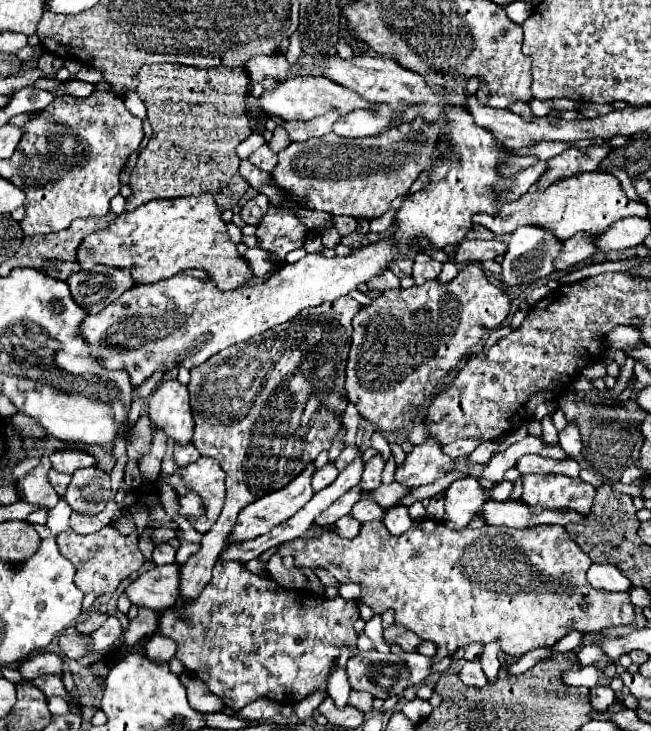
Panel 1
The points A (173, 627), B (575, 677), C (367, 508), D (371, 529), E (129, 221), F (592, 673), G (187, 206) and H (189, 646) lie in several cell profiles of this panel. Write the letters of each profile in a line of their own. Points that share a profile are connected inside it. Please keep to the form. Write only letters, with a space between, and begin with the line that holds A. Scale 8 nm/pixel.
A H
B F
C
D
E G

